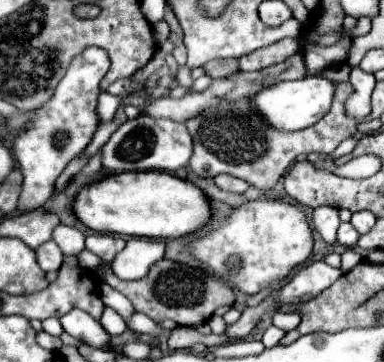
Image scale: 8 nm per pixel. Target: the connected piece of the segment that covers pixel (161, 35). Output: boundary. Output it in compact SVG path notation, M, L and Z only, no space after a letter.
M160 21L160 23L152 25L152 33L154 33L154 41L156 41L158 45L166 43L166 39L168 39L168 33L170 33L170 29L168 29L168 23L166 23L166 21Z

